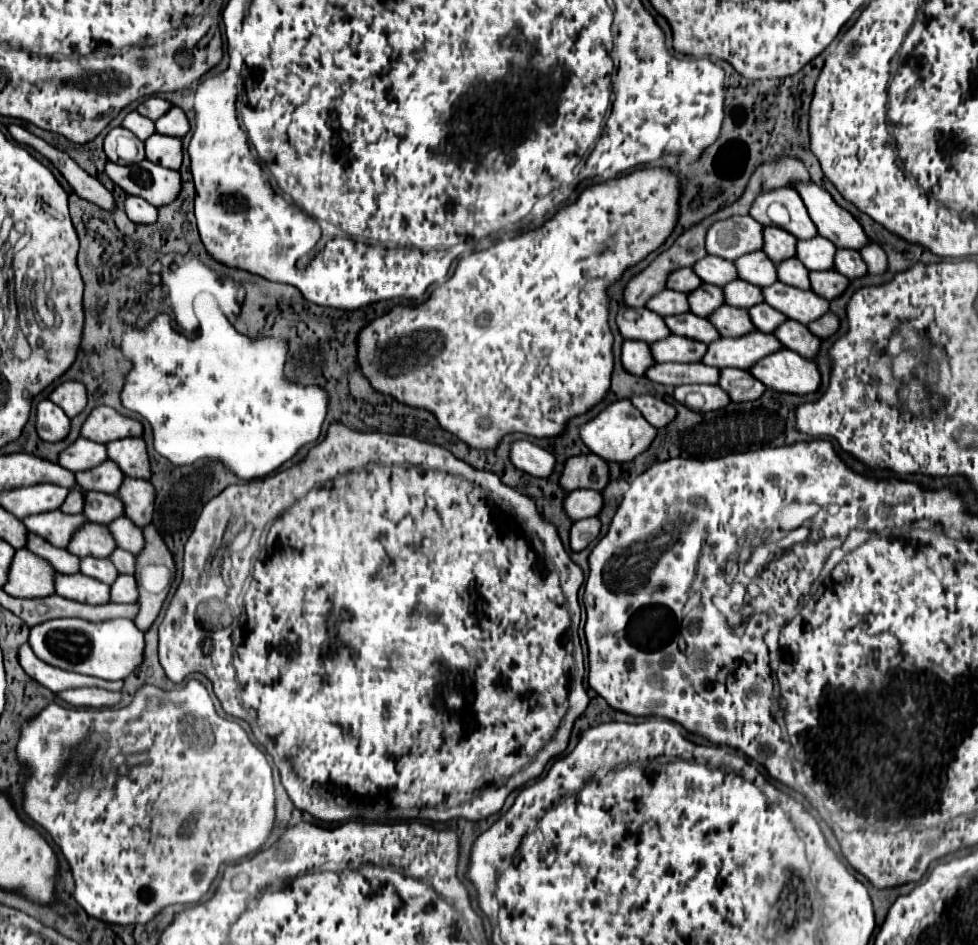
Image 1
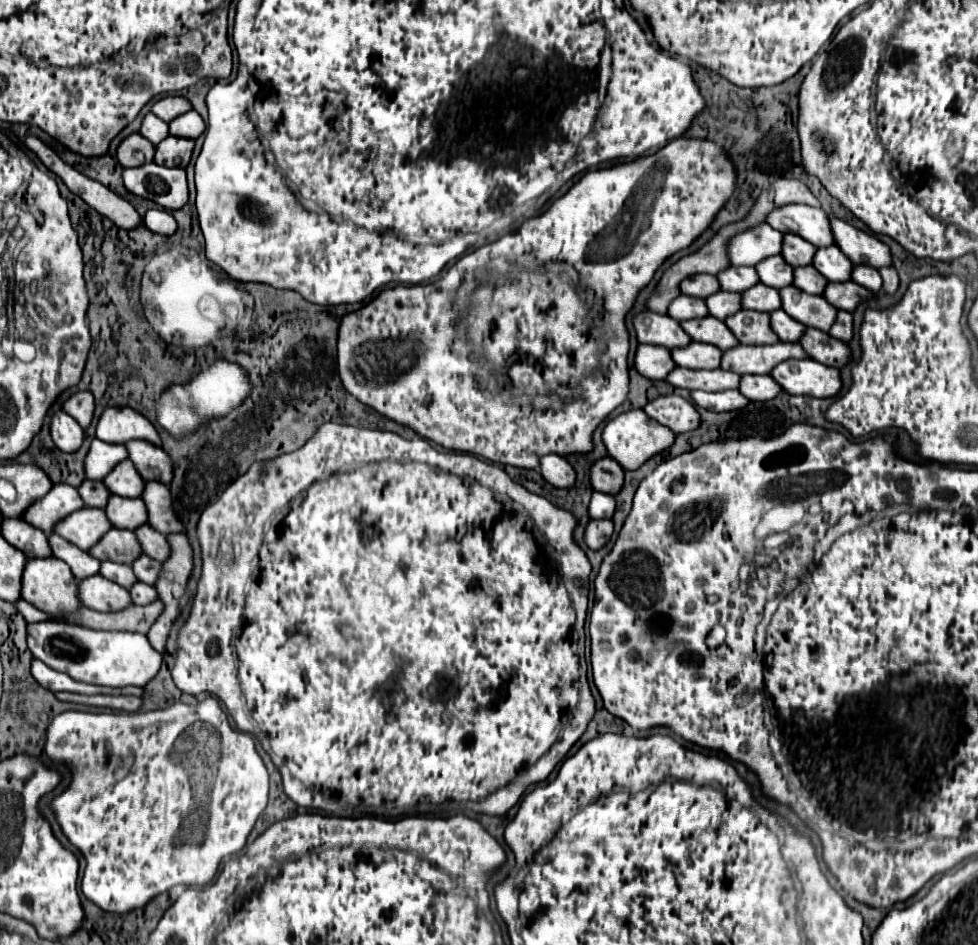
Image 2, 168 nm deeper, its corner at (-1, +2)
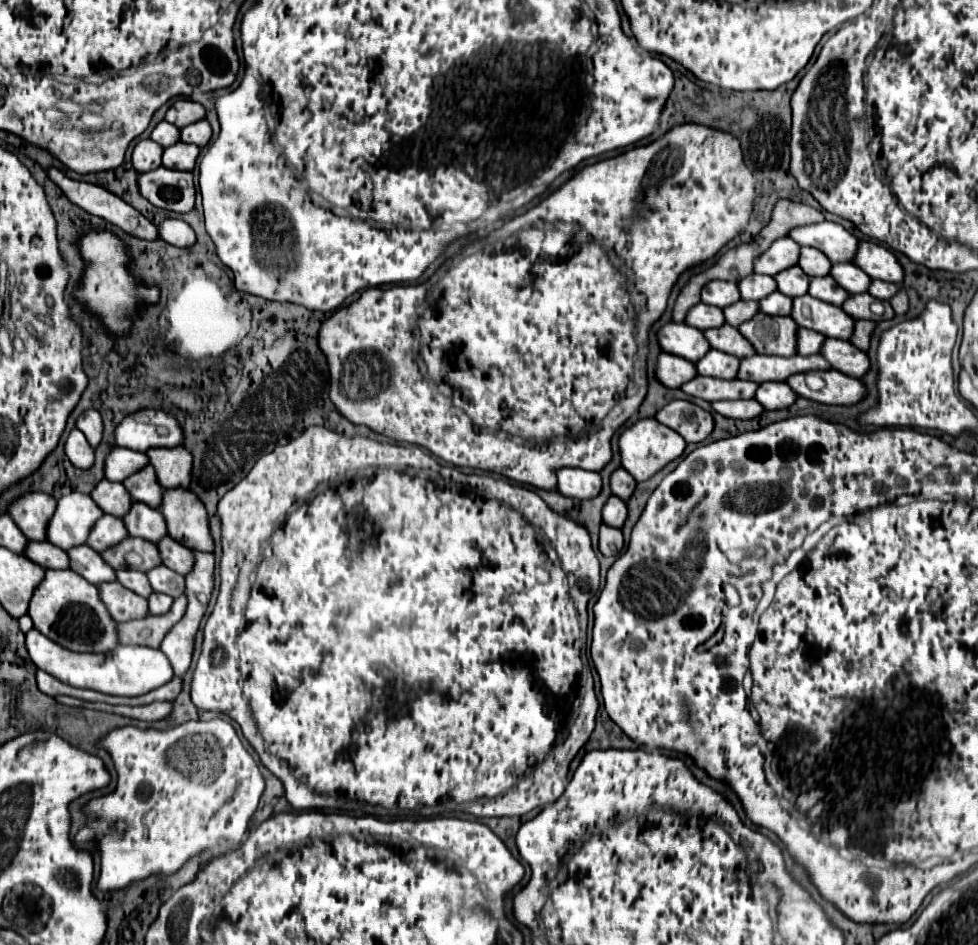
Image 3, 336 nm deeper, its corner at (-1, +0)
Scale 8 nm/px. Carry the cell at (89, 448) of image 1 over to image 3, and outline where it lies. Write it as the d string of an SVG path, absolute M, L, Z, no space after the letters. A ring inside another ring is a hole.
M114 447L114 451L110 451L104 461L104 477L108 481L122 481L126 475L132 475L134 471L138 471L138 467L144 467L146 463L146 453Z

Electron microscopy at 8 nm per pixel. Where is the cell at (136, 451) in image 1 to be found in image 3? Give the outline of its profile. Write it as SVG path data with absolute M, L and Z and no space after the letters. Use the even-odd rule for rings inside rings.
M184 447L148 449L146 455L164 489L190 485L190 453Z

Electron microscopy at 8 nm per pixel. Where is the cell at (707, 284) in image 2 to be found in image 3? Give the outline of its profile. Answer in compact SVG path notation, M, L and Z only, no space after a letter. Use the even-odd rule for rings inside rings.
M710 281L702 289L702 303L714 305L714 307L728 307L730 303L736 303L740 299L738 287L732 281Z

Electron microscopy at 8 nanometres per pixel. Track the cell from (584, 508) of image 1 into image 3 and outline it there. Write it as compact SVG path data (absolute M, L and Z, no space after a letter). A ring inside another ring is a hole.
M610 497L602 507L602 521L610 527L622 527L626 521L626 503L618 497Z

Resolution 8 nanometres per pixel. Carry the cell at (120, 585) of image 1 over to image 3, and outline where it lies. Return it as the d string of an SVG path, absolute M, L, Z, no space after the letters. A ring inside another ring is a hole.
M152 593L148 597L148 611L150 611L150 615L162 615L162 613L166 613L170 609L170 603L172 603L170 595Z

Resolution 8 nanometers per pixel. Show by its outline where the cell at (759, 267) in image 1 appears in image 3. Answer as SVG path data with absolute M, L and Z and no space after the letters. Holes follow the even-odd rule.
M794 265L794 267L788 267L788 269L780 271L778 275L774 275L774 281L776 281L780 293L784 293L788 297L798 297L808 291L810 277L798 265Z

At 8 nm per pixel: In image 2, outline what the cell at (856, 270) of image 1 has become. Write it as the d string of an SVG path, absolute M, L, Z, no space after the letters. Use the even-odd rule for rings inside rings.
M856 265L854 273L852 273L852 281L858 281L858 285L878 293L882 289L882 277L878 273L878 269L868 267L868 265Z

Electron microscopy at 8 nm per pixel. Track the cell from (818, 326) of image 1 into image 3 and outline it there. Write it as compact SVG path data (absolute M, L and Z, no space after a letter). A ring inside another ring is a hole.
M856 321L854 323L854 331L850 337L850 343L856 345L860 351L866 351L870 345L870 333L874 329L874 321Z

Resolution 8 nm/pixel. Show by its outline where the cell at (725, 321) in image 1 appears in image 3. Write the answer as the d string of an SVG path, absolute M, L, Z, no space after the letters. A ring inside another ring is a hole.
M756 313L744 321L738 331L752 343L756 353L766 355L794 355L794 331L796 323L790 317L772 317Z

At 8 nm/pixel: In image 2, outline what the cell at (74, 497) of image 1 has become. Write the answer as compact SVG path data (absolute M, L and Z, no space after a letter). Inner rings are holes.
M86 479L78 487L78 491L80 491L80 497L84 499L84 503L88 507L102 507L104 509L106 507L106 501L110 497L110 491L106 489L104 481L90 481L90 479Z

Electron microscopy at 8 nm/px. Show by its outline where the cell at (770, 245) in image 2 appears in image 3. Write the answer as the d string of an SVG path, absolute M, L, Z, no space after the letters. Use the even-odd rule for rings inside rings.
M780 237L776 239L768 251L758 255L754 259L754 271L764 273L764 275L776 275L778 271L792 267L798 263L798 243L794 243L790 237Z

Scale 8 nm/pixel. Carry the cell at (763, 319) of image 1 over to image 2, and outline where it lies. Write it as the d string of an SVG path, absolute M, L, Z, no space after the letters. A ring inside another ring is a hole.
M782 309L772 311L770 315L772 315L772 327L774 327L774 331L778 333L780 341L794 341L794 343L800 341L802 333L806 331L804 325L798 325L798 321L794 321L794 319L792 319L790 315L786 315Z

